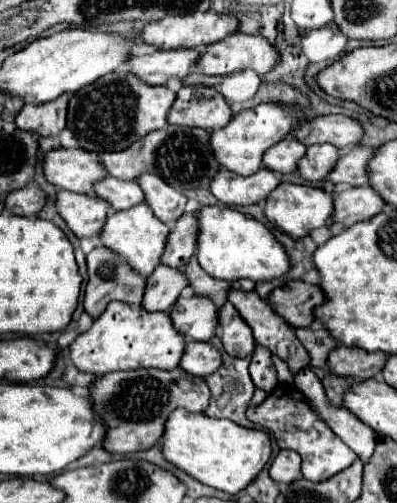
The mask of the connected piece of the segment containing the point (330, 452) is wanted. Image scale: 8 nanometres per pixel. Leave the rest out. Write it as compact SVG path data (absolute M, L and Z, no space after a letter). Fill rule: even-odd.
M280 383L264 403L260 405L250 405L246 411L246 417L266 429L268 433L274 435L278 447L282 449L292 449L302 457L302 477L310 481L326 481L332 475L344 471L356 461L356 453L348 449L332 431L326 427L326 423L318 417L318 413L308 407L306 397L292 385Z

